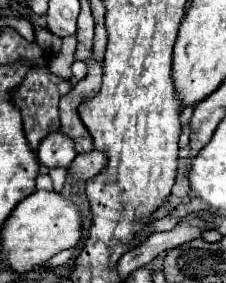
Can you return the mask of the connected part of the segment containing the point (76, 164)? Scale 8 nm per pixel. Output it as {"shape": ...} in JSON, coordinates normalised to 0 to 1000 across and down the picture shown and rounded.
{"shape":[[[407,530],[398,544],[354,544],[301,594],[301,608],[345,636],[416,629],[469,587],[469,544],[442,530]]]}

